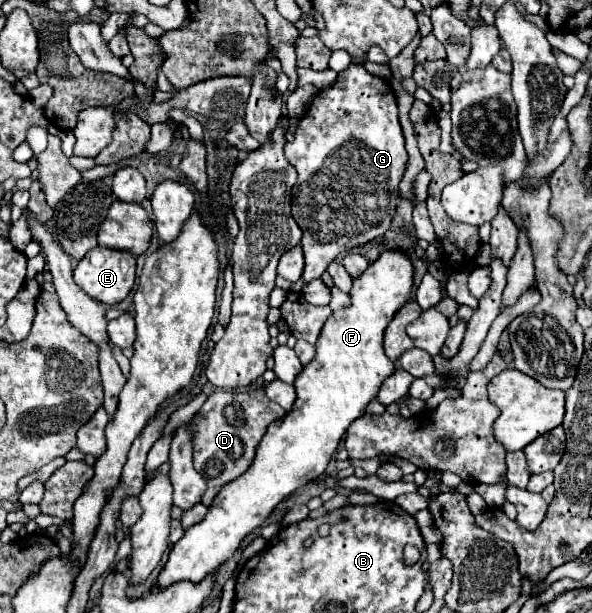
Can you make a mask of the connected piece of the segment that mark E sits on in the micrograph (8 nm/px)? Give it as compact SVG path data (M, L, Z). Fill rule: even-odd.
M95 247L87 257L83 257L75 271L73 271L75 283L93 299L105 303L105 305L115 305L121 303L133 289L135 283L135 257L125 251L117 249L105 249L105 247Z

